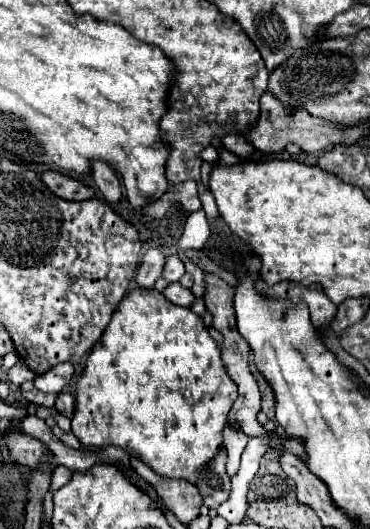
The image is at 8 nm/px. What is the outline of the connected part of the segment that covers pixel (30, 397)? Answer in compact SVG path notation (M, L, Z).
M36 388L30 390L30 392L24 392L24 390L20 390L20 392L22 392L22 396L24 396L28 402L38 404L38 406L48 406L48 408L52 408L52 406L54 406L54 400L56 400L56 394L44 394L44 392L38 392Z

